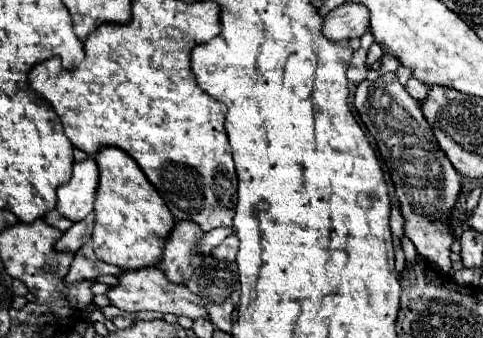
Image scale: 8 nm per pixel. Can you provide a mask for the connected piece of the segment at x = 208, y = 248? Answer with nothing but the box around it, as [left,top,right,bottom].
[196,228,234,254]

